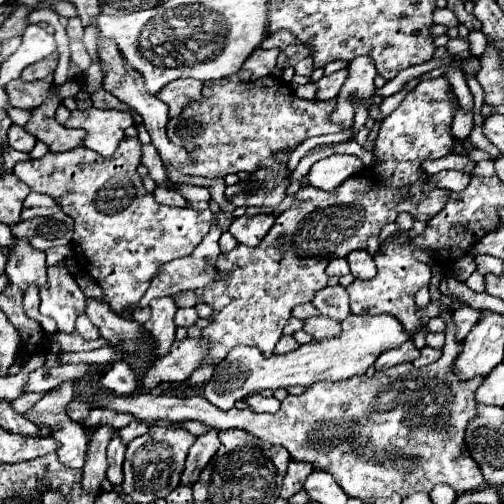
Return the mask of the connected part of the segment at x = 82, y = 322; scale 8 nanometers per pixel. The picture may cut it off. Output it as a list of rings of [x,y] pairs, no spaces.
[[[82,312],[80,316],[78,316],[78,320],[76,320],[76,332],[82,336],[82,338],[86,338],[86,340],[92,340],[92,338],[98,338],[100,334],[98,334],[98,328],[90,322],[90,318],[86,318],[86,312]]]

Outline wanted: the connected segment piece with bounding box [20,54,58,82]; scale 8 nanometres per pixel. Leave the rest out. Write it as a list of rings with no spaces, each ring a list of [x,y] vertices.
[[[58,54],[46,58],[46,60],[40,60],[36,64],[30,64],[28,68],[22,70],[22,80],[24,82],[34,82],[34,80],[42,80],[46,76],[50,76],[54,70],[56,70],[56,64],[58,64]]]

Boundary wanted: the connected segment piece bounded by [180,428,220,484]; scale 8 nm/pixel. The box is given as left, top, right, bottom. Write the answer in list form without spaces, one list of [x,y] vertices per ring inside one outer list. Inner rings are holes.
[[[210,428],[206,434],[198,436],[194,446],[190,446],[188,458],[186,458],[186,468],[182,472],[180,484],[194,484],[200,476],[200,472],[204,470],[204,466],[208,464],[208,460],[216,454],[216,450],[220,448],[220,438],[218,438],[216,428]]]

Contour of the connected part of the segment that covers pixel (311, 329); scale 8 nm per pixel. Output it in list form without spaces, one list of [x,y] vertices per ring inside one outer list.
[[[310,316],[304,320],[304,332],[308,332],[312,338],[326,338],[340,332],[340,324],[328,316]]]

